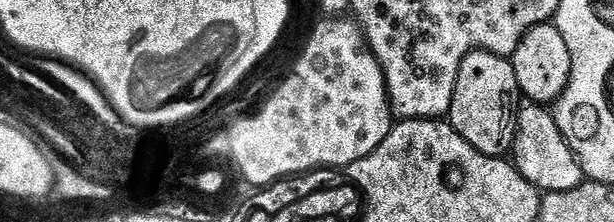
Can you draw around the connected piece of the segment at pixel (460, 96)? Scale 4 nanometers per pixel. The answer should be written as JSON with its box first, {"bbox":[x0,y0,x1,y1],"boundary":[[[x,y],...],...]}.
{"bbox":[448,49,518,157],"boundary":[[[475,49],[460,63],[458,78],[454,83],[454,93],[450,99],[448,120],[460,136],[476,151],[489,157],[499,156],[503,151],[502,144],[508,141],[508,125],[506,129],[506,108],[510,105],[510,96],[518,93],[518,84],[514,75],[513,64],[505,57],[498,57],[495,53],[486,53],[483,49]]]}

